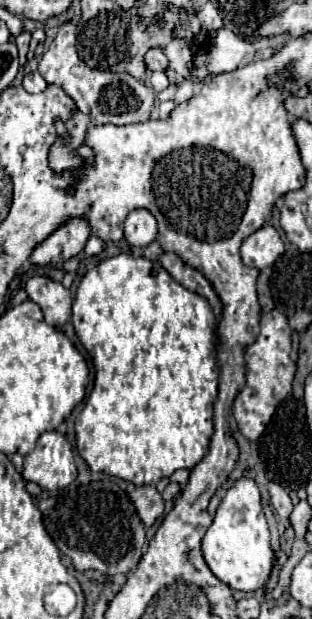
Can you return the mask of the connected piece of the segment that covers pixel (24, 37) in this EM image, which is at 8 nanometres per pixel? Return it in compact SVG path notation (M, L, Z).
M22 30L18 36L16 36L16 46L18 46L18 54L20 54L20 64L24 66L26 64L26 52L28 52L28 44L32 40L32 32L28 30Z

